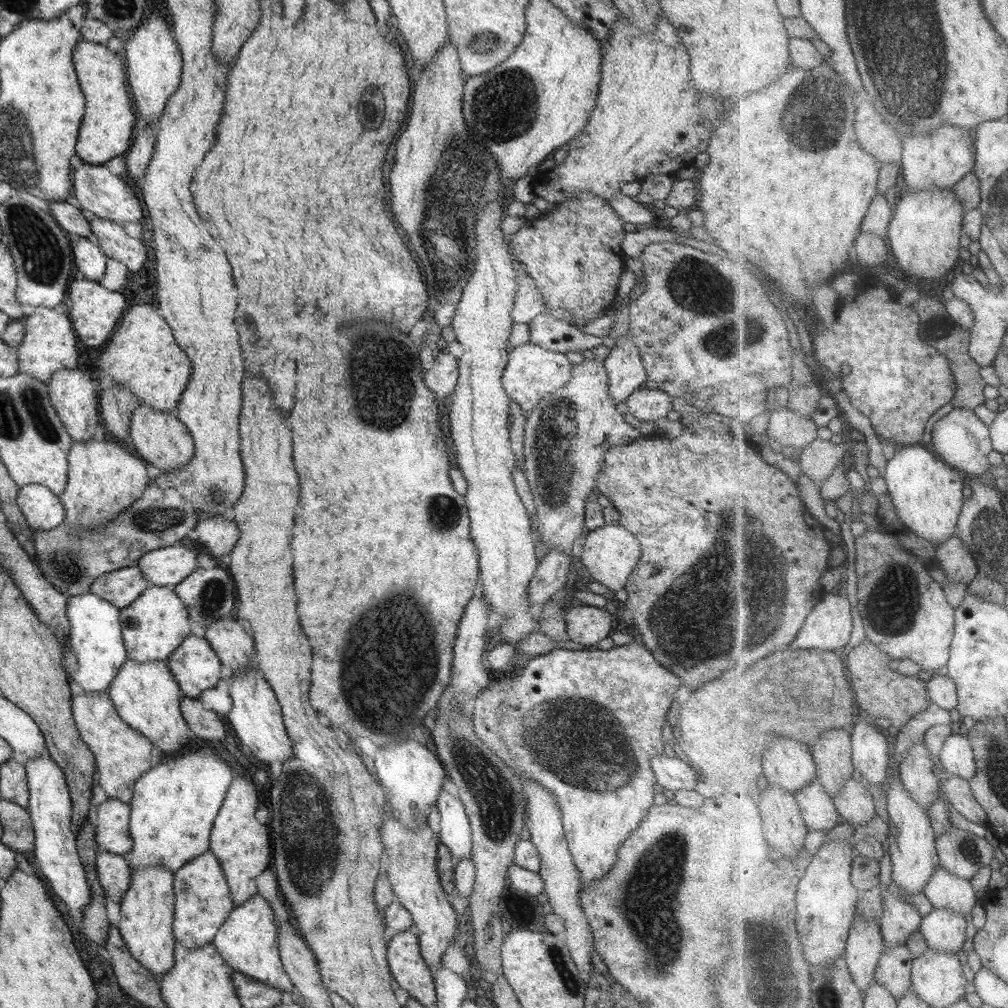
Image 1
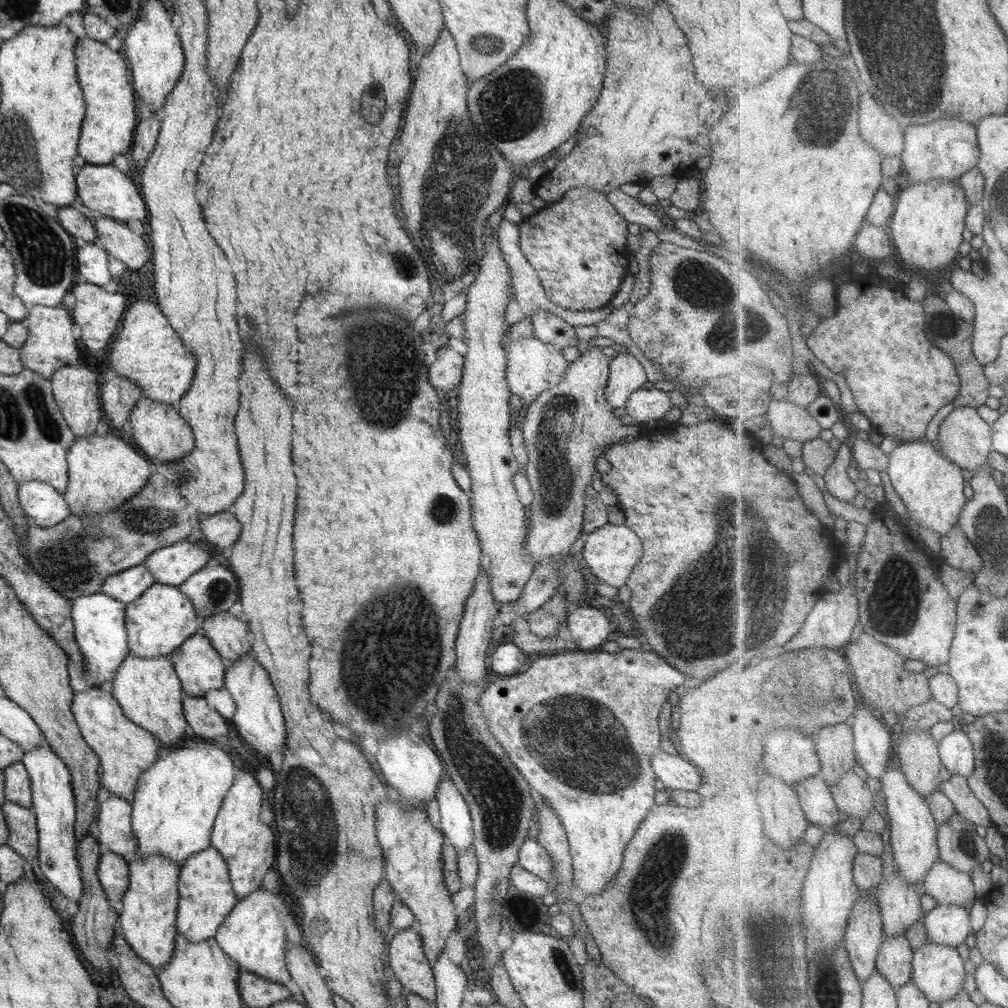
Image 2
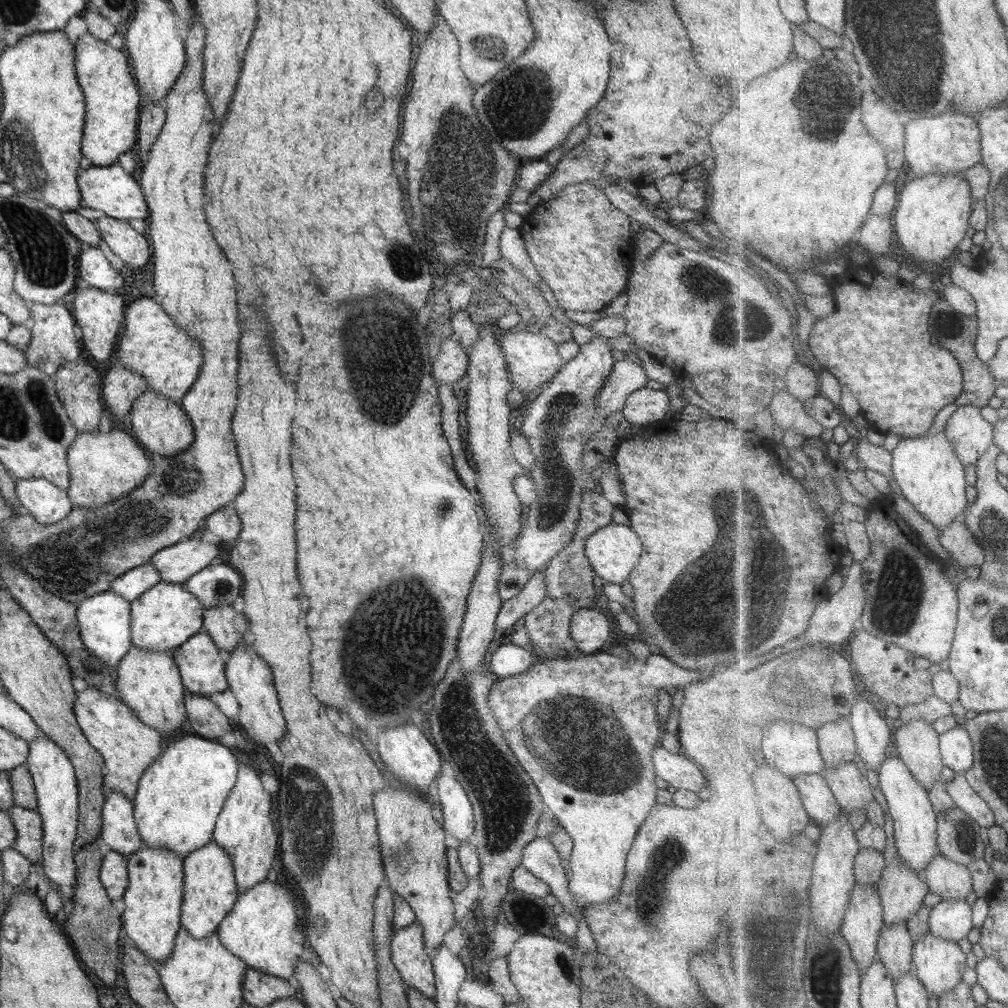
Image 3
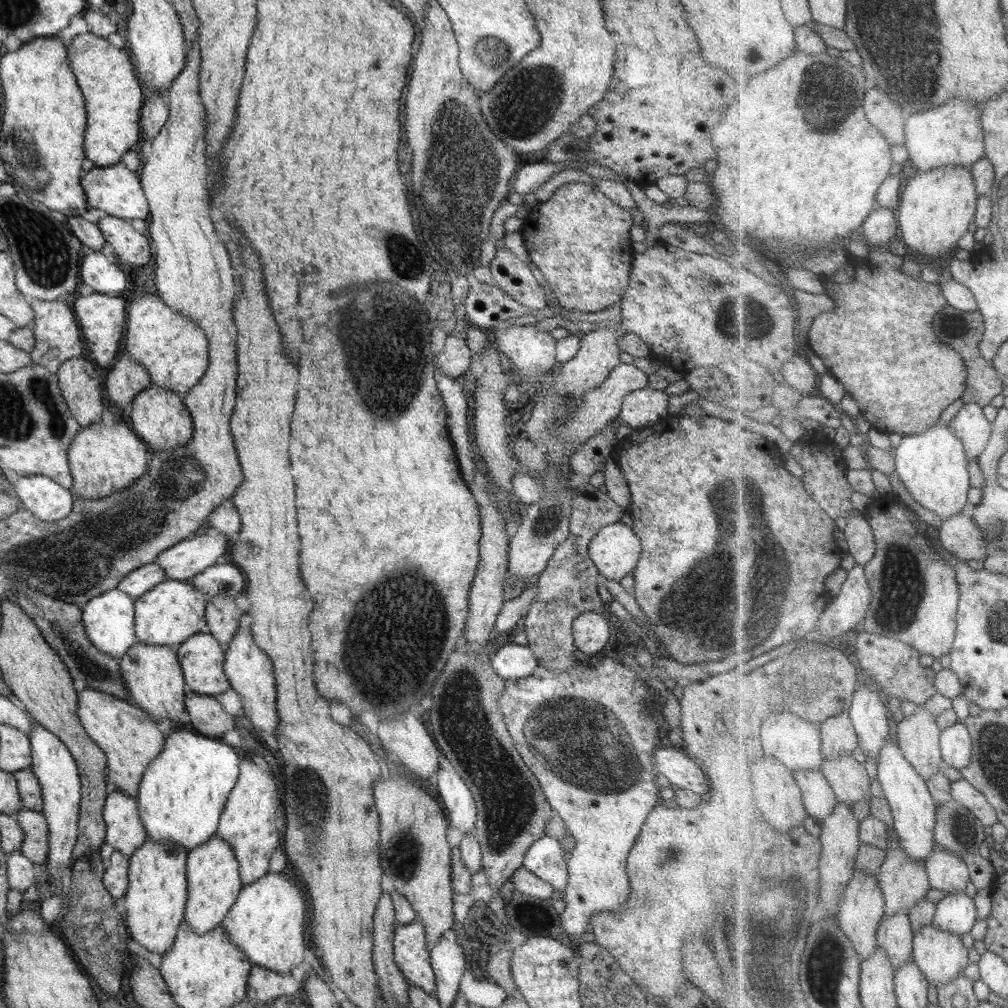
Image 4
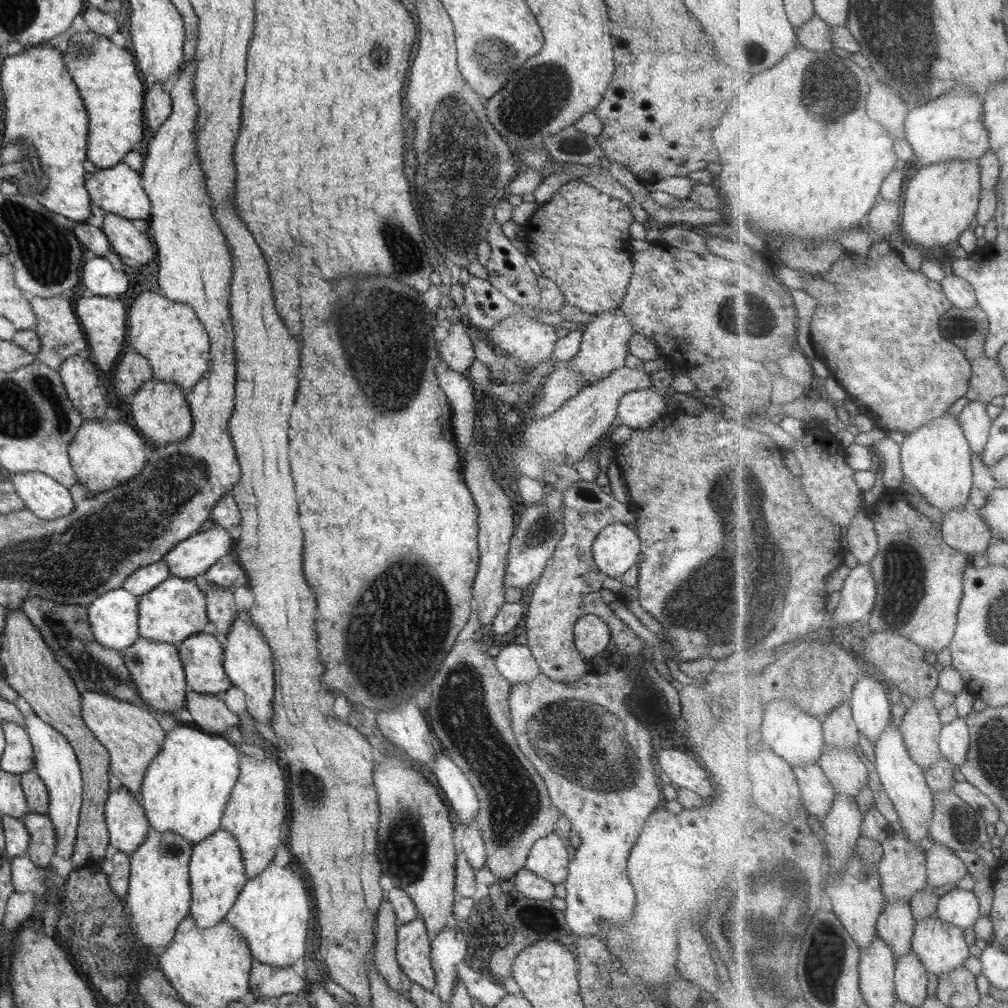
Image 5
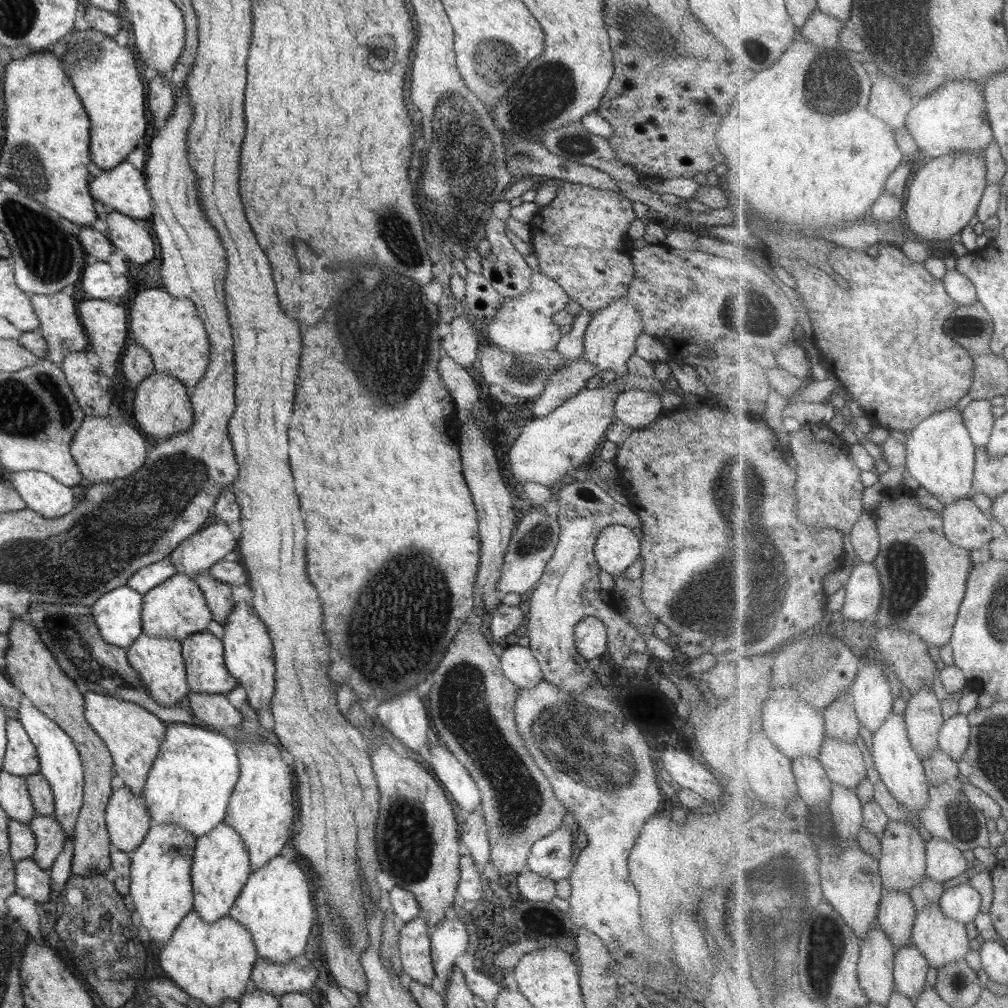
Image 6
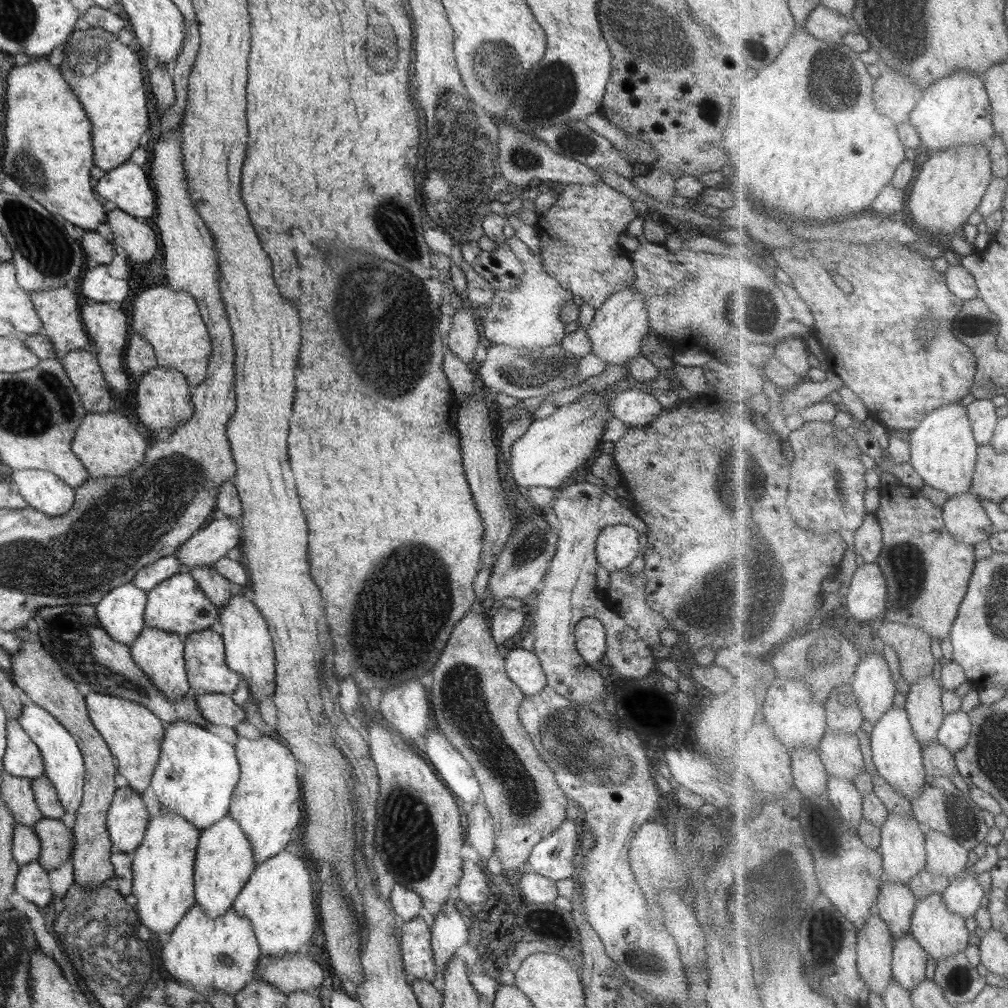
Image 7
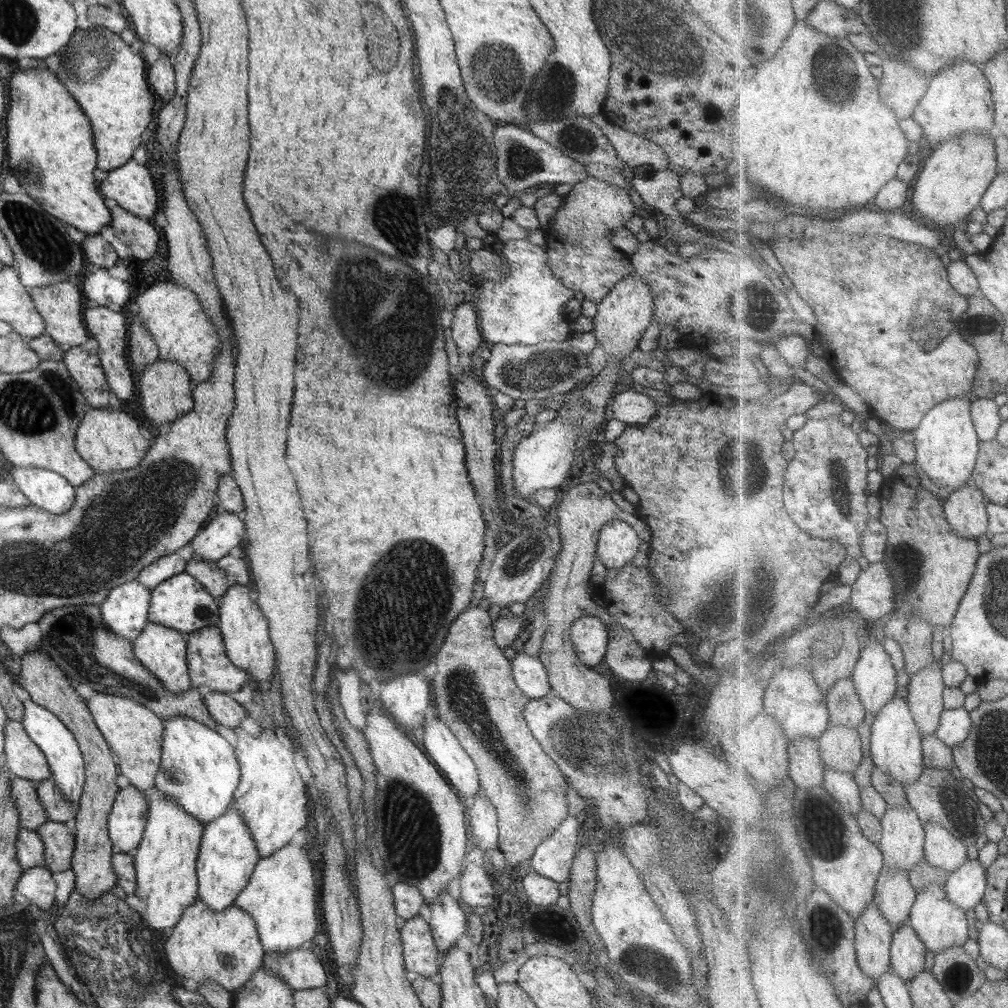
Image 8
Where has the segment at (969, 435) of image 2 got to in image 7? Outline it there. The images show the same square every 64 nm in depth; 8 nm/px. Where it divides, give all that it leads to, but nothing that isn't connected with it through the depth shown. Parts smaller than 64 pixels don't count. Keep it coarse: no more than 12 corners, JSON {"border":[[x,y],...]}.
{"border":[[992,399],[967,406],[981,445],[993,444],[1000,422]]}

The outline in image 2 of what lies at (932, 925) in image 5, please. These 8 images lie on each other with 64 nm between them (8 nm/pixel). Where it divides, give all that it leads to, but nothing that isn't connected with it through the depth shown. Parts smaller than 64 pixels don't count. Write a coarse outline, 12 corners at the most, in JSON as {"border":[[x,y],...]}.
{"border":[[928,940],[915,951],[913,980],[932,1002],[964,990],[966,961]]}

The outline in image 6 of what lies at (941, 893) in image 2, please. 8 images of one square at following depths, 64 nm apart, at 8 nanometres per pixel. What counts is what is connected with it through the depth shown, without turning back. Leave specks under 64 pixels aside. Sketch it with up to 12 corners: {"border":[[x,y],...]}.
{"border":[[928,837],[928,876],[944,883],[968,872],[964,850]]}

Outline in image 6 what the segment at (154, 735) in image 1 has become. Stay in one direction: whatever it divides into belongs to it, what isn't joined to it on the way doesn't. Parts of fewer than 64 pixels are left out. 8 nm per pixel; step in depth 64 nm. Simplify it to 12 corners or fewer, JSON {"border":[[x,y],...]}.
{"border":[[142,633],[125,651],[160,706],[191,692],[181,641]]}

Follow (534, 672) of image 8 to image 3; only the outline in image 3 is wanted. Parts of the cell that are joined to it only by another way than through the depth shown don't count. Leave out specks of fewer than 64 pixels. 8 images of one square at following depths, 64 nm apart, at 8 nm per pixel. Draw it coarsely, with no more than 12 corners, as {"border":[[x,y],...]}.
{"border":[[513,643],[492,653],[488,669],[500,679],[526,672],[540,658]]}

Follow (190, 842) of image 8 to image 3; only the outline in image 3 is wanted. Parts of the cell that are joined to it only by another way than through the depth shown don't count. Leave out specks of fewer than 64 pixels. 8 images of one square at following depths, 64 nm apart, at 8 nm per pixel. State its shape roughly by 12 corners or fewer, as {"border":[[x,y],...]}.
{"border":[[128,856],[122,932],[148,959],[172,954],[183,858]]}

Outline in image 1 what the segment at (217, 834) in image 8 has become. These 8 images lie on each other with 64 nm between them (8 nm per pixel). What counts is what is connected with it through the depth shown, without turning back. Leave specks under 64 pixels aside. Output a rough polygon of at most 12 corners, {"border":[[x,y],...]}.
{"border":[[211,850],[174,873],[176,941],[213,942],[235,907]]}

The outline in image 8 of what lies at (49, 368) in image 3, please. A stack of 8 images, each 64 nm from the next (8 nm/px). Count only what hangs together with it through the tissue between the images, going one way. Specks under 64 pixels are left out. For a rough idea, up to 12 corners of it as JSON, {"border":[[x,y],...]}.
{"border":[[75,279],[30,291],[45,335],[65,353],[89,339]]}

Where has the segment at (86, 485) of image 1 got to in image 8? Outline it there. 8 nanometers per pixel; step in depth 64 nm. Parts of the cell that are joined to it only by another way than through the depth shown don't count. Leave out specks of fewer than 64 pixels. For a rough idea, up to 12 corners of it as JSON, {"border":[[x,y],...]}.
{"border":[[88,409],[76,452],[100,474],[136,468],[151,441],[132,415]]}

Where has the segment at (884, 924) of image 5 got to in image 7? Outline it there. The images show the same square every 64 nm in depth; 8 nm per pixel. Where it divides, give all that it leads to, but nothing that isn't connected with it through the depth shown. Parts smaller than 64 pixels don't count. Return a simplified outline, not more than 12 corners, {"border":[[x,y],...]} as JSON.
{"border":[[884,879],[876,909],[896,941],[913,932],[909,884]]}

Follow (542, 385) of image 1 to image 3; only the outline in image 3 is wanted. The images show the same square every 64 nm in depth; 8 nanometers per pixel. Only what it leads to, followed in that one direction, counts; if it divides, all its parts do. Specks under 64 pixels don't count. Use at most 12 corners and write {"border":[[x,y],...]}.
{"border":[[522,327],[497,339],[513,388],[533,397],[566,363]]}

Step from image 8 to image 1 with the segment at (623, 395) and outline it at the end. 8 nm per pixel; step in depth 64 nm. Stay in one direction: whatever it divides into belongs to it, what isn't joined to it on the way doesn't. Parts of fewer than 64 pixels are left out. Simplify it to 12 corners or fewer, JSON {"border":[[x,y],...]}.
{"border":[[649,385],[633,392],[628,413],[642,422],[664,418],[671,396]]}

